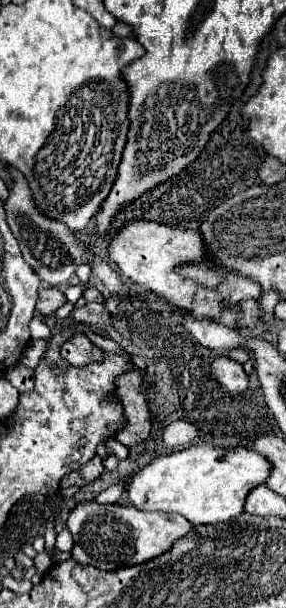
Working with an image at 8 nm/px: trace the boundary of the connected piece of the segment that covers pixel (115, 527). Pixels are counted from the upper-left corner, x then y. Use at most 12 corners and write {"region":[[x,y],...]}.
{"region":[[77,505],[73,559],[103,571],[141,565],[193,525],[179,513]]}

